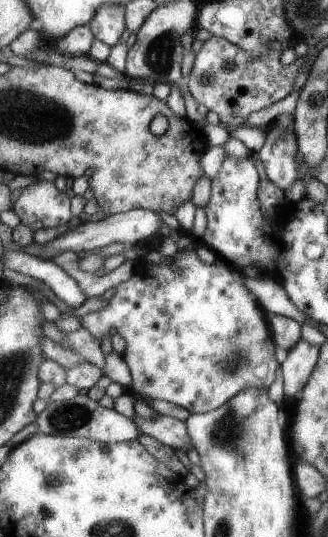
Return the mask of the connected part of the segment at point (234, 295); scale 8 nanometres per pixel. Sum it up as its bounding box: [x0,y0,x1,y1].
[79,249,279,414]

